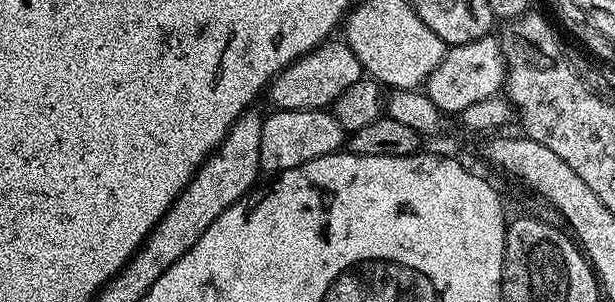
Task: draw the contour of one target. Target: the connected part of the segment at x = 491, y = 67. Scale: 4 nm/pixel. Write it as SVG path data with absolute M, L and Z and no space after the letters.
M488 35L473 43L450 46L444 52L442 63L427 76L425 92L444 114L461 115L472 103L496 96L504 88L508 72L508 66L503 66L503 49L498 39L495 35Z

